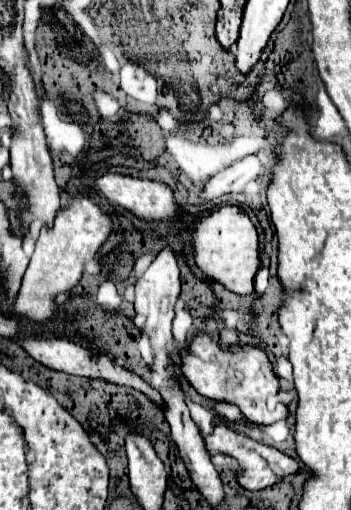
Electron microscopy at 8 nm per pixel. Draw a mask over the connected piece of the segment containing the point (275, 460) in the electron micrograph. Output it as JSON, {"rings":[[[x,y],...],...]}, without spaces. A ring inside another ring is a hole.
{"rings":[[[217,425],[213,429],[213,433],[209,437],[205,437],[205,443],[207,443],[207,451],[209,453],[225,453],[225,455],[231,455],[237,459],[239,463],[239,483],[245,487],[245,489],[251,489],[251,491],[259,491],[259,489],[265,489],[277,481],[281,481],[283,477],[287,475],[293,475],[299,471],[299,465],[295,459],[291,459],[289,455],[283,455],[281,451],[269,447],[269,445],[263,445],[263,443],[257,443],[245,435],[239,435],[231,429],[227,429],[225,425]]]}

